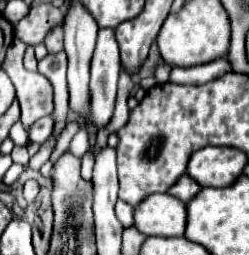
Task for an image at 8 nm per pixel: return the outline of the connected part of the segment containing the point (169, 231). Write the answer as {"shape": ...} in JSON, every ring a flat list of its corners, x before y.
{"shape":[[170,193,150,195,134,209,134,227,144,235,184,237,186,219,186,203]]}

